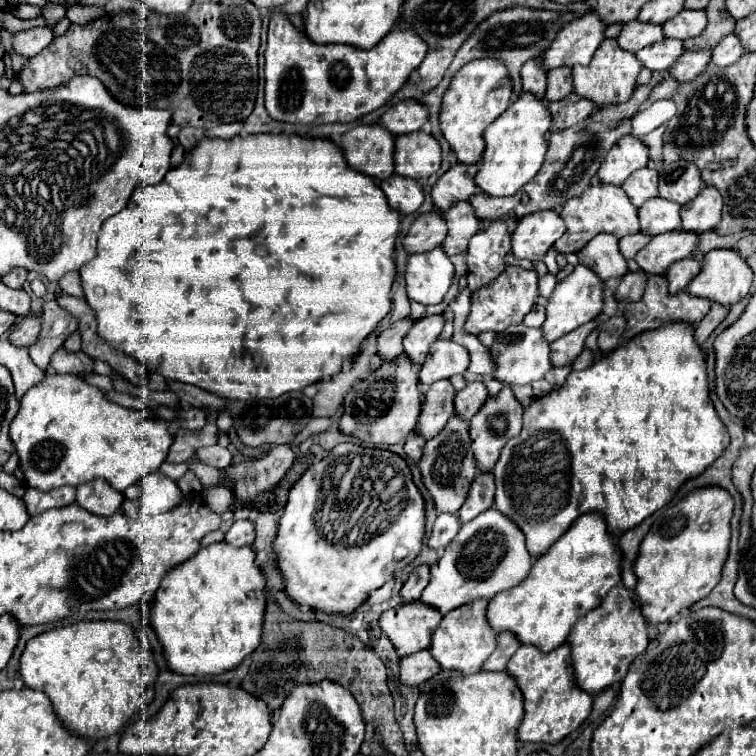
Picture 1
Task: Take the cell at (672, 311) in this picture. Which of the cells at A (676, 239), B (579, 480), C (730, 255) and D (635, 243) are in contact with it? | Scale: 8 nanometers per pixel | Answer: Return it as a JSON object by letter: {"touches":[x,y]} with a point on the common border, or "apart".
{"A":{"touches":[656,274]},"B":{"touches":[660,326]},"C":{"touches":[698,296]},"D":"apart"}

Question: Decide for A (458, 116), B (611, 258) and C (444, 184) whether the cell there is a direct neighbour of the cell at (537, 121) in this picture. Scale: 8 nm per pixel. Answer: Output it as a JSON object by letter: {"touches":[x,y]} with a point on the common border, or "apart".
{"A":{"touches":[490,124]},"B":"apart","C":{"touches":[475,181]}}

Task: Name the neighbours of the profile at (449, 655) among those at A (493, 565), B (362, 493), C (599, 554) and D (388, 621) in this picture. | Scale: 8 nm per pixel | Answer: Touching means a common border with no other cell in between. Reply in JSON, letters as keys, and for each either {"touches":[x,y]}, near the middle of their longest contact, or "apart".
{"A":{"touches":[465,604]},"B":"apart","C":{"touches":[488,620]},"D":{"touches":[433,631]}}

